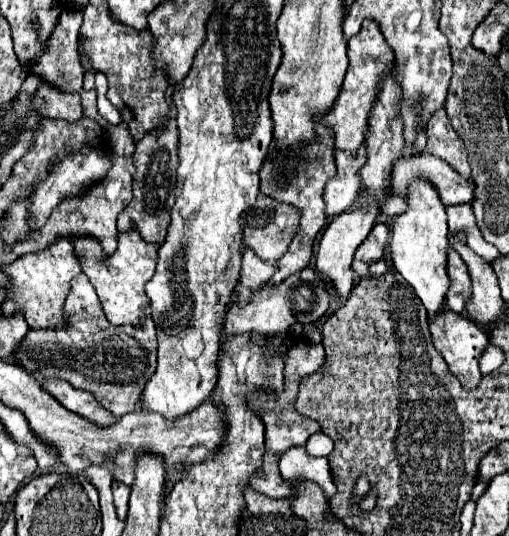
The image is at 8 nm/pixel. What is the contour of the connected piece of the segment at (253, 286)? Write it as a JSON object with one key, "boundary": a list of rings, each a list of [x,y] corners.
{"boundary":[[[247,248],[243,252],[243,268],[241,268],[239,284],[237,284],[239,304],[249,304],[251,296],[263,284],[267,284],[273,274],[275,274],[275,266],[259,260],[259,256],[255,256],[255,252],[251,252],[251,248]]]}

